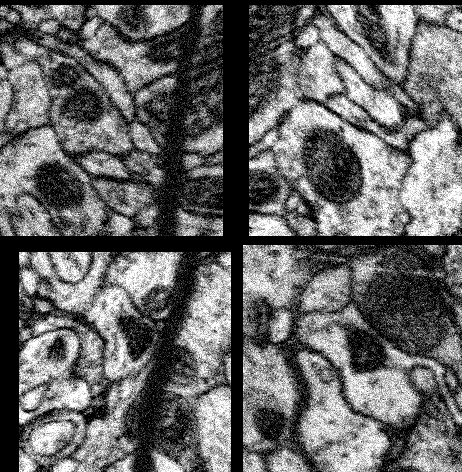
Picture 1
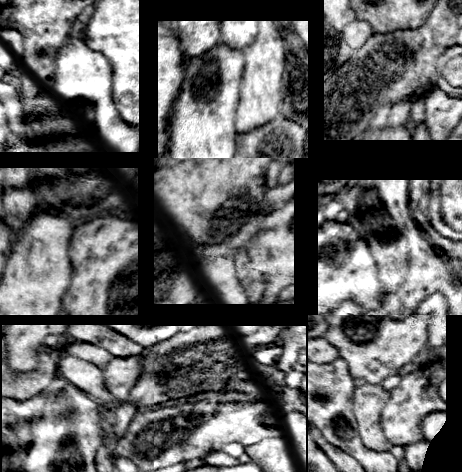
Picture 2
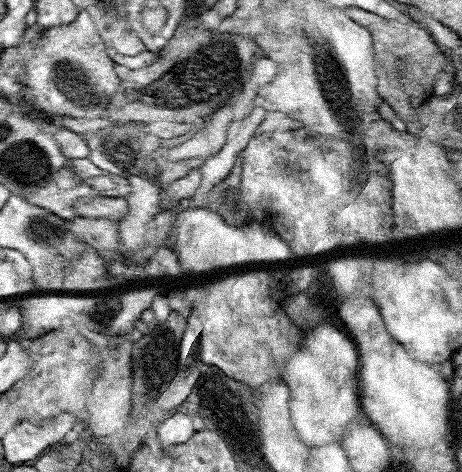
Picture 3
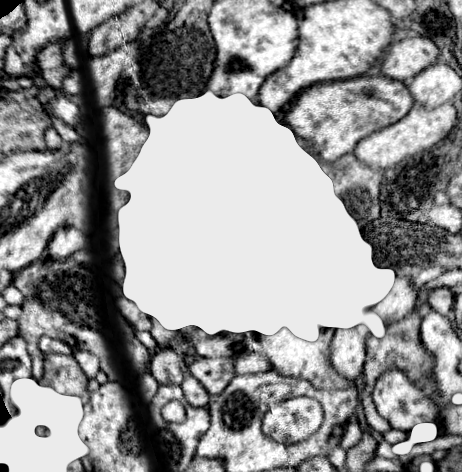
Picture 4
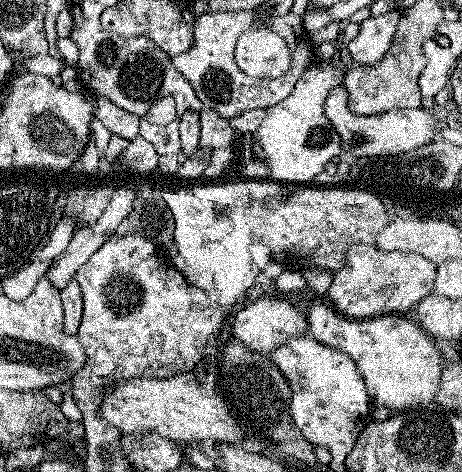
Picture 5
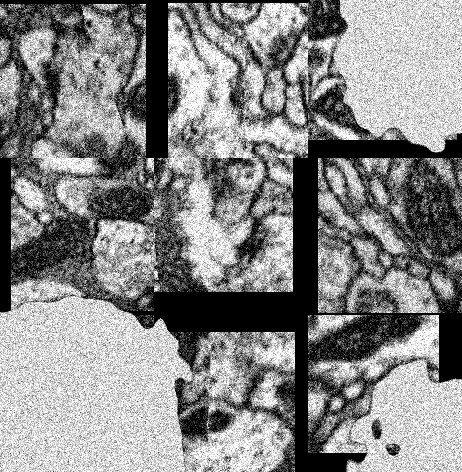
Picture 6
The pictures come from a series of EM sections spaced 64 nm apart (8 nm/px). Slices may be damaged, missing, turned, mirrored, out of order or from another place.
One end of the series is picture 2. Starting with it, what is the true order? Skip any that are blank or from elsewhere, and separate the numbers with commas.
2, 1, 4, 5, 3, 6

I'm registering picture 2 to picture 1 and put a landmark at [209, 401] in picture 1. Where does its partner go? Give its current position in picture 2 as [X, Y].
[260, 105]

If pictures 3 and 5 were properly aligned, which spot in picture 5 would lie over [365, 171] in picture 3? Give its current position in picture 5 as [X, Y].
[126, 373]

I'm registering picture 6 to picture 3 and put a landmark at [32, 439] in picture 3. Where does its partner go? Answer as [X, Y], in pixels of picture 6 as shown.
[37, 61]

